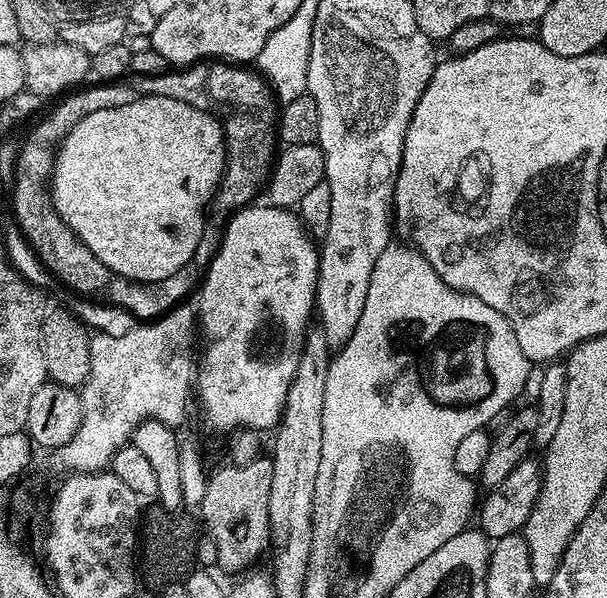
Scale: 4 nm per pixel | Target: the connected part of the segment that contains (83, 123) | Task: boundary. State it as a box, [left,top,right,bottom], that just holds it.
[50,95,226,281]

